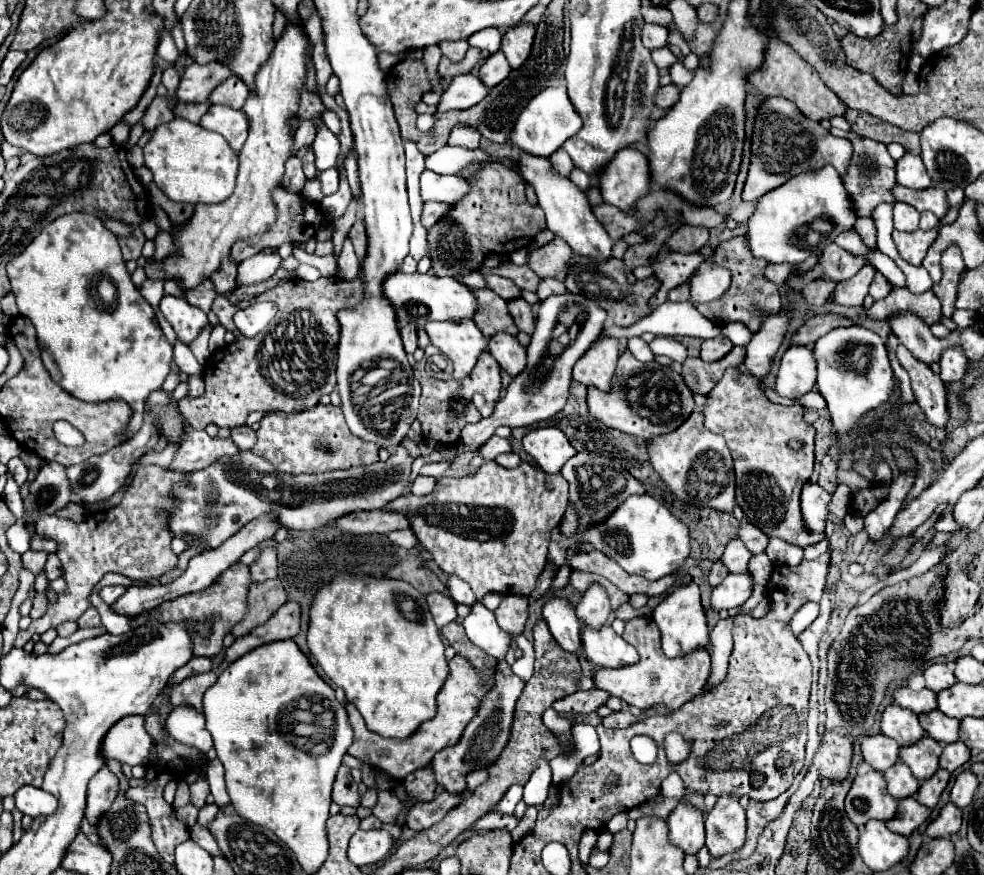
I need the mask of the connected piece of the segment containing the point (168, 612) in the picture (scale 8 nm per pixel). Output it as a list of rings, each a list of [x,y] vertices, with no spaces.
[[[234,564],[226,572],[222,572],[218,584],[212,584],[210,588],[206,588],[202,592],[194,592],[194,594],[188,594],[188,596],[180,596],[178,600],[172,600],[172,602],[166,602],[166,604],[158,606],[154,610],[154,614],[152,614],[152,618],[150,618],[148,624],[158,624],[158,622],[190,622],[190,620],[198,620],[198,618],[204,618],[208,614],[214,614],[216,616],[216,622],[214,622],[212,636],[210,638],[196,638],[194,640],[194,654],[196,656],[214,658],[214,656],[218,656],[222,652],[224,636],[246,614],[248,588],[250,588],[250,570],[248,570],[248,566]]]

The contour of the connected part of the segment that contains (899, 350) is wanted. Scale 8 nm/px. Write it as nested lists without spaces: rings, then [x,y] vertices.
[[[902,344],[896,346],[896,358],[902,364],[902,368],[910,374],[916,402],[924,410],[928,422],[936,428],[946,428],[950,414],[946,406],[946,388],[940,376],[934,374],[930,366],[918,362],[910,352],[906,352]]]

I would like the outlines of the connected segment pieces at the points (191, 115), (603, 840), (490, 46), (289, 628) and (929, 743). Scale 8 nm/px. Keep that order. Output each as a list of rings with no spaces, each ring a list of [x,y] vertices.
[[[206,100],[206,102],[196,102],[194,106],[187,106],[187,104],[177,102],[174,114],[180,116],[180,118],[190,120],[190,122],[194,122],[194,124],[198,124],[200,118],[202,118],[202,114],[208,110],[208,106],[210,106],[208,100]]]
[[[602,830],[602,832],[598,834],[596,850],[600,850],[600,852],[608,852],[608,850],[612,848],[612,844],[614,844],[614,836],[612,836],[608,830]]]
[[[486,28],[486,30],[476,32],[474,36],[470,36],[468,44],[476,46],[480,50],[488,50],[490,54],[494,54],[494,52],[500,50],[500,40],[502,40],[502,34],[496,28]]]
[[[294,600],[286,602],[282,608],[278,608],[278,612],[266,624],[254,628],[252,634],[238,638],[226,650],[226,662],[232,664],[240,656],[244,656],[246,652],[250,652],[262,644],[294,638],[300,632],[300,612],[302,610],[300,610],[298,602],[294,602]]]
[[[930,736],[922,738],[918,744],[906,746],[900,750],[900,760],[912,770],[912,774],[924,782],[938,770],[938,758],[942,754],[942,744]]]

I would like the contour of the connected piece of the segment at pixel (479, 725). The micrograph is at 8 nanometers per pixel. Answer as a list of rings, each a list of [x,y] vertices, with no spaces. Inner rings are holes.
[[[500,662],[496,666],[496,686],[488,692],[488,696],[482,700],[478,716],[468,724],[464,730],[460,742],[452,748],[446,748],[438,752],[432,760],[432,772],[436,776],[436,782],[444,786],[448,792],[462,792],[466,790],[466,774],[478,768],[486,768],[486,764],[492,764],[500,752],[504,750],[508,738],[510,738],[510,726],[514,720],[514,706],[524,688],[524,682],[510,670],[510,664]]]

